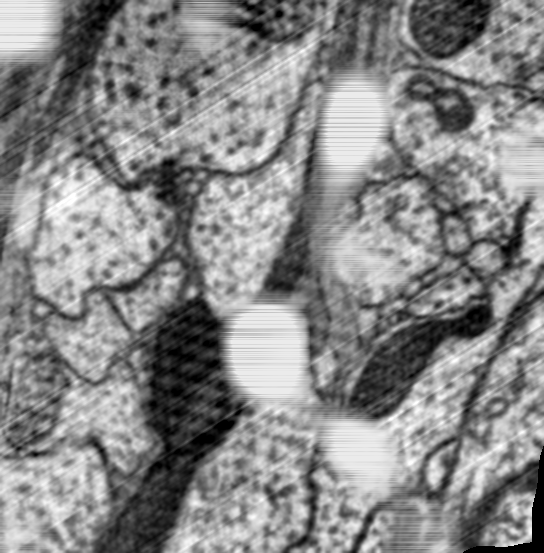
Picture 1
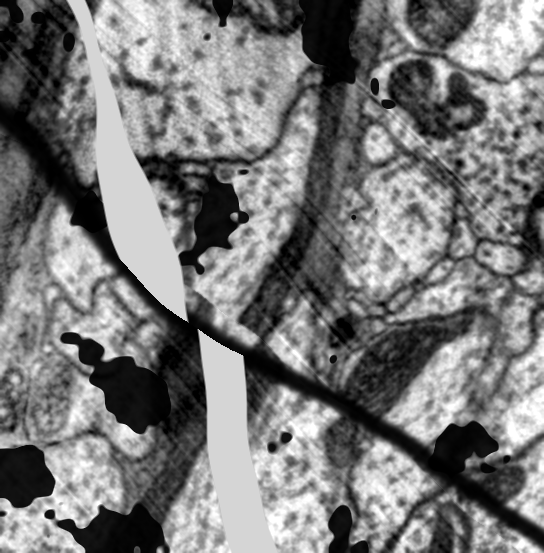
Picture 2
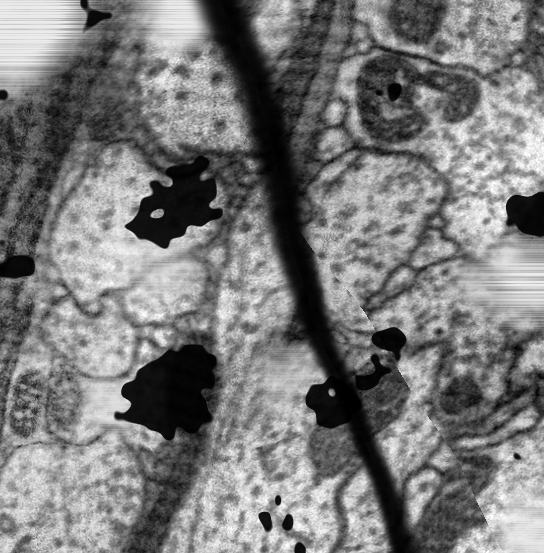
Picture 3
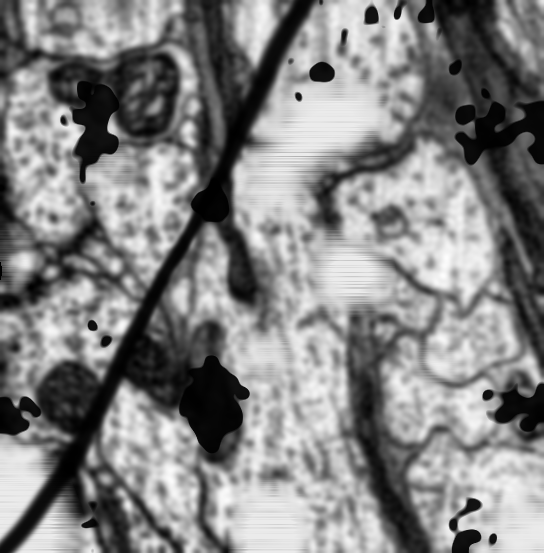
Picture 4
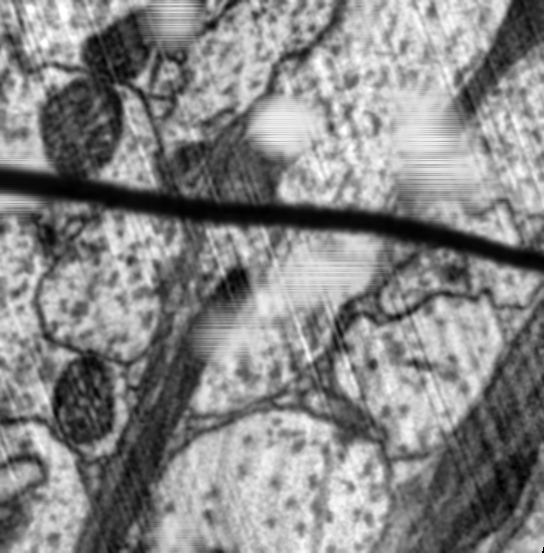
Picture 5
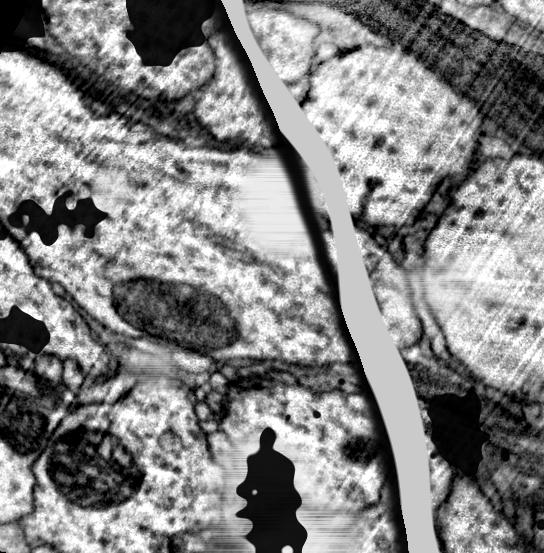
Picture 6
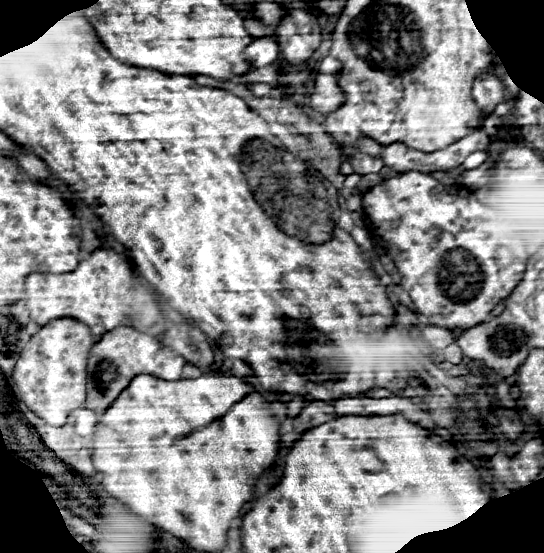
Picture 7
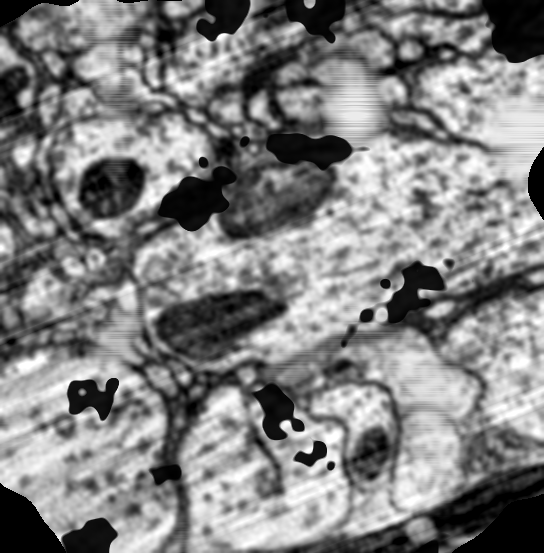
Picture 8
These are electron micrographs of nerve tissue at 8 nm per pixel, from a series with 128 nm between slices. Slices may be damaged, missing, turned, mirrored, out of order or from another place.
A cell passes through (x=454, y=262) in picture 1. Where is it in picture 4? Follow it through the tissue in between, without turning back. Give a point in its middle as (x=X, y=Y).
(x=134, y=290)

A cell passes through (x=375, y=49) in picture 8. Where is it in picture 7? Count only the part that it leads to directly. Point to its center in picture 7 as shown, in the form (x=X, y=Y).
(x=269, y=13)

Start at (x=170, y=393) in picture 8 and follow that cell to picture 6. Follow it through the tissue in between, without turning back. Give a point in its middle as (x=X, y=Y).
(x=413, y=254)

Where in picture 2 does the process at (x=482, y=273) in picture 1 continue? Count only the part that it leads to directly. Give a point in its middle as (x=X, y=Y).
(x=508, y=261)

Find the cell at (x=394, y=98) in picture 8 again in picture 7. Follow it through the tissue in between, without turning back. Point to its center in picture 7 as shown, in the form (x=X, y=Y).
(x=261, y=51)

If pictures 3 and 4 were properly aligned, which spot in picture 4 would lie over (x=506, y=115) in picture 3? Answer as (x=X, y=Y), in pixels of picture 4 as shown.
(x=32, y=114)

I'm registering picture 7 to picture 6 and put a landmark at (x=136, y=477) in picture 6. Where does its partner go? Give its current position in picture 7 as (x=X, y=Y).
(x=410, y=77)

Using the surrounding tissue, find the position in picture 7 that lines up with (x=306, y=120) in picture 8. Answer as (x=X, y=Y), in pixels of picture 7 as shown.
(x=311, y=122)

